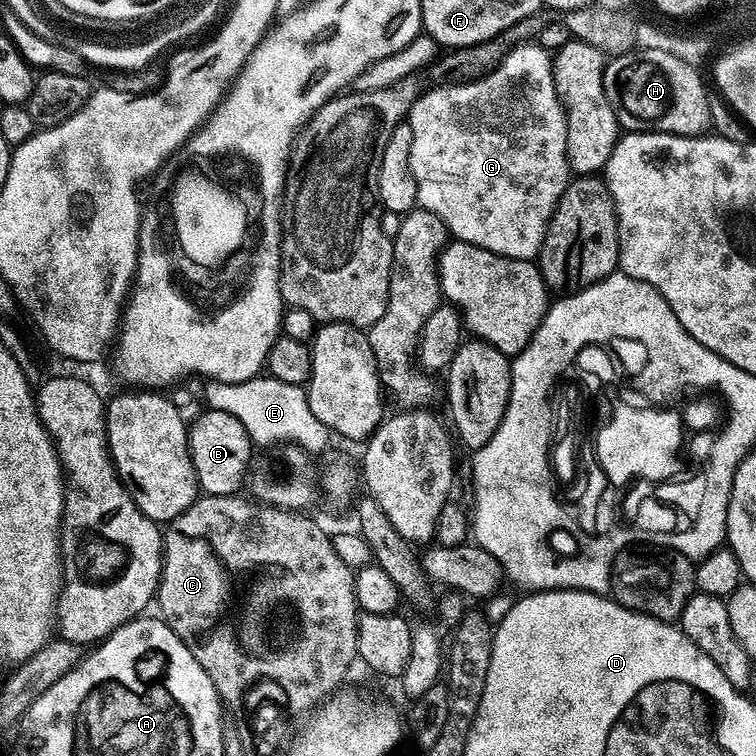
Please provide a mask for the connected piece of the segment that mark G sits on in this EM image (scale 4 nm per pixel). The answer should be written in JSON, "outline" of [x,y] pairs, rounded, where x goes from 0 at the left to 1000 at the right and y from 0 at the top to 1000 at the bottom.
{"outline":[[[708,56],[689,58],[688,62],[679,63],[675,71],[669,71],[667,81],[648,98],[639,101],[638,104],[620,111],[597,110],[590,112],[589,116],[567,115],[545,138],[545,143],[540,147],[537,155],[537,163],[545,173],[545,181],[542,183],[542,225],[548,230],[548,241],[553,246],[550,269],[554,274],[569,278],[569,283],[579,287],[594,308],[604,317],[626,323],[634,328],[642,328],[669,341],[708,345],[714,337],[720,310],[725,303],[725,295],[733,283],[735,270],[743,262],[743,257],[754,242],[754,224],[751,205],[749,204],[749,159],[746,156],[746,143],[741,139],[741,131],[733,114],[730,74]]]}

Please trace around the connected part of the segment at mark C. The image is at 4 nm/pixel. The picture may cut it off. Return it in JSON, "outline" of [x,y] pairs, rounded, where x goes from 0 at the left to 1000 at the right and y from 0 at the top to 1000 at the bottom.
{"outline":[[[225,698],[224,702],[221,700],[216,710],[216,758],[212,761],[212,772],[208,778],[206,799],[208,802],[210,799],[213,813],[217,817],[221,815],[235,817],[235,820],[217,820],[235,841],[239,841],[239,839],[257,839],[257,836],[278,828],[280,820],[294,807],[294,799],[296,799],[299,783],[302,783],[302,766],[307,759],[271,710],[241,706],[239,702],[231,698]]]}

